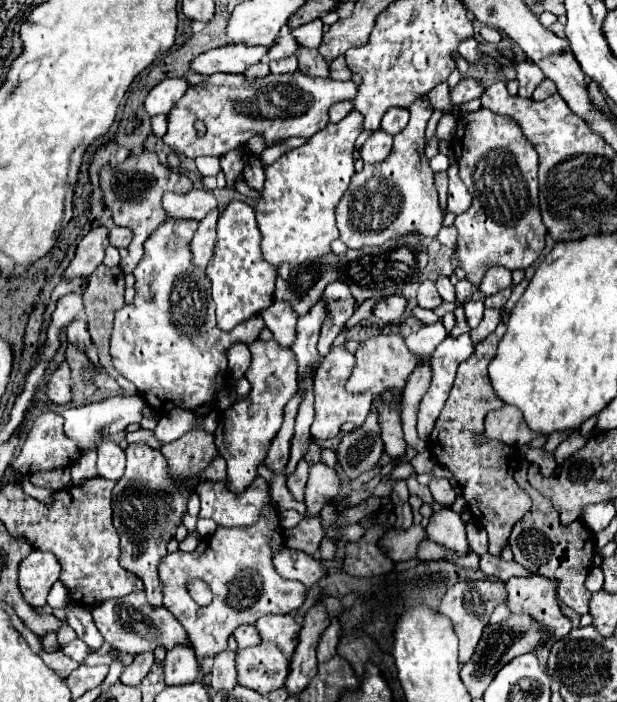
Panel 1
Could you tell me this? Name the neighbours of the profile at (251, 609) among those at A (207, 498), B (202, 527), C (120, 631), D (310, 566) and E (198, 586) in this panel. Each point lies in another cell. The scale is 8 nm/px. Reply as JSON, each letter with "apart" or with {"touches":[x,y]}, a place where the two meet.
{"A":{"touches":[243,526]},"B":{"touches":[213,532]},"C":{"touches":[179,622]},"D":{"touches":[279,574]},"E":{"touches":[192,597]}}

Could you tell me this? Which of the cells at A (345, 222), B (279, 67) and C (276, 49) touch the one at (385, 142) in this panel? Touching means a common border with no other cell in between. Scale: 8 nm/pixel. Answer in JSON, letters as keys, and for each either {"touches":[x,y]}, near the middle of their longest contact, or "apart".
{"A":{"touches":[385,158]},"B":"apart","C":"apart"}

